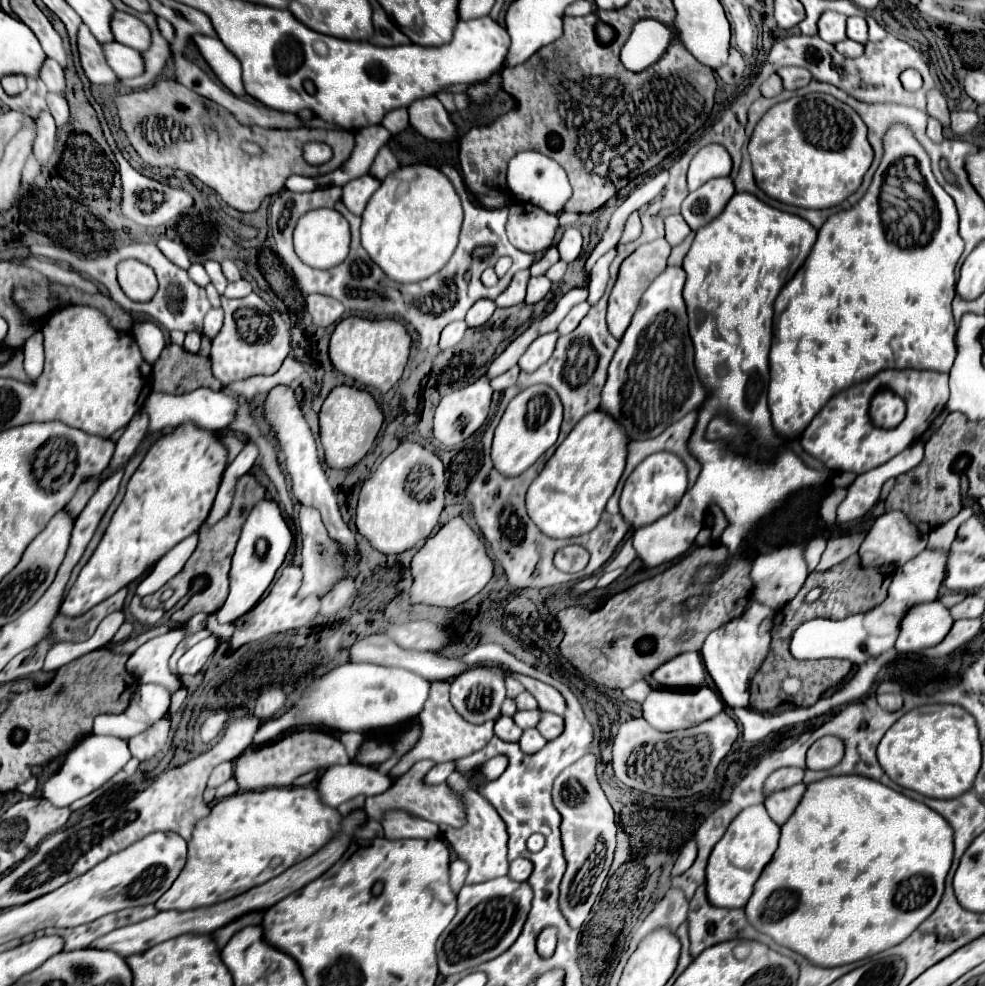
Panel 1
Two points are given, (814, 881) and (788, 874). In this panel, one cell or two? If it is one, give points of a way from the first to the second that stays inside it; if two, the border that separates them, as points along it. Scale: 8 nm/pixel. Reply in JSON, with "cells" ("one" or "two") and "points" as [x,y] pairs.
{"cells":"one","points":[[801,883]]}

